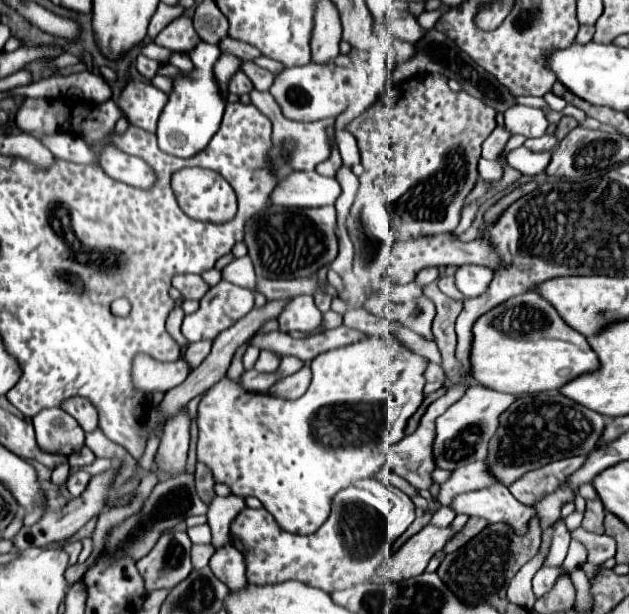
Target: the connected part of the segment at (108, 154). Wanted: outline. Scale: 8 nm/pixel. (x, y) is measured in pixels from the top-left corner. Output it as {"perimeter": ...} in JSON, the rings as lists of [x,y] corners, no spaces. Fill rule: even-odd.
{"perimeter":[[[108,146],[102,152],[100,160],[102,160],[104,172],[108,172],[110,178],[120,180],[124,184],[148,190],[156,182],[156,172],[148,166],[148,162],[144,162],[142,158],[136,158],[136,156],[128,156],[128,154],[116,150],[114,146]]]}

